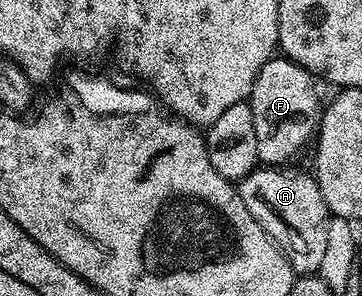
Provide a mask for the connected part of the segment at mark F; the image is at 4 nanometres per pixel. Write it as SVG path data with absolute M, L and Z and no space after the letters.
M272 58L256 74L248 103L252 122L256 122L256 150L258 159L266 166L282 166L306 143L311 143L320 123L320 103L314 89L315 77L305 72L299 64L285 58Z

